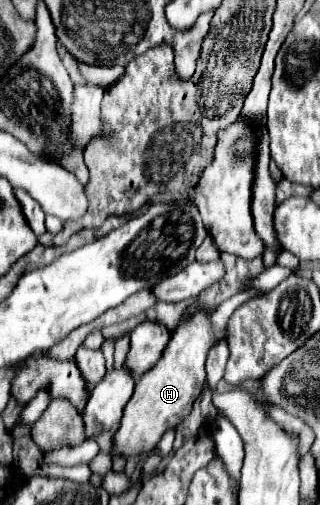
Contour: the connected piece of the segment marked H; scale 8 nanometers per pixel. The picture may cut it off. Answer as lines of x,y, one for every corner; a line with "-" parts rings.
200,311
190,315
184,323
180,323
174,329
158,363
136,381
134,395
124,407
120,427
112,437
112,455
128,457
152,451
162,439
164,431
176,427
192,411
192,403
202,393
202,385
206,381
204,363
208,349
216,341
226,337
224,331
218,333
212,329
208,317
210,317
208,313

